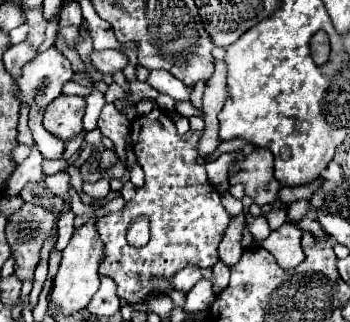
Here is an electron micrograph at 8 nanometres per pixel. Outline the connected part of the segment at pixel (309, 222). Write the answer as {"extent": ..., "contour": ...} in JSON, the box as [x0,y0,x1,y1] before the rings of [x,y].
{"extent":[294,218,326,238],"contour":[[[302,218],[302,220],[298,220],[298,222],[294,222],[298,228],[302,228],[302,230],[310,230],[316,238],[324,238],[326,234],[324,234],[324,230],[320,228],[320,224],[316,222],[316,220],[312,220],[312,218]]]}

